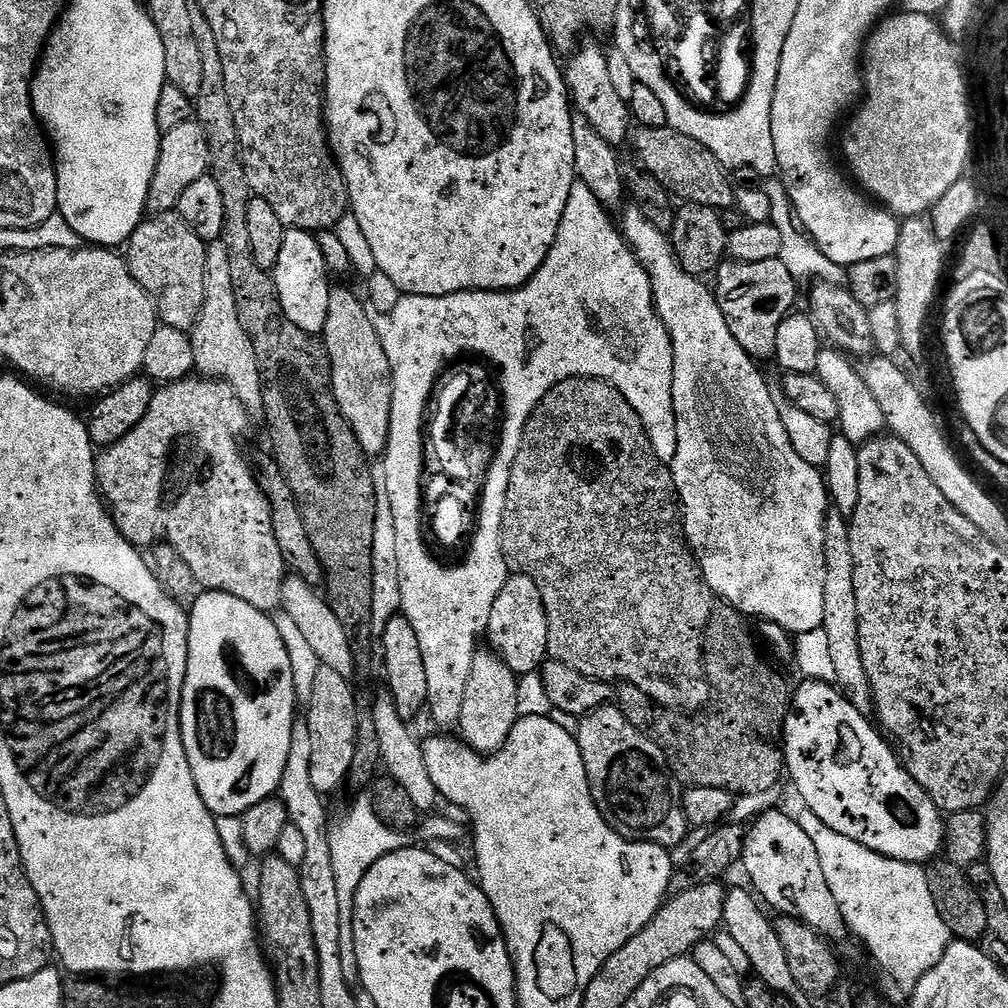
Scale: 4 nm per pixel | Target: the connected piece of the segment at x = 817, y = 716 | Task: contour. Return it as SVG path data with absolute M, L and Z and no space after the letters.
M805 679L803 683L804 685L800 689L795 689L792 698L792 709L788 711L788 717L784 723L784 762L787 779L792 779L790 781L791 787L796 788L798 794L802 794L802 798L806 798L806 806L810 806L810 810L814 810L814 814L818 814L818 818L822 818L822 822L826 822L826 826L830 826L830 830L838 830L838 834L842 834L846 838L874 850L886 858L894 858L898 862L910 862L911 864L924 866L935 861L946 848L946 820L938 805L930 798L930 794L926 794L926 790L922 790L922 786L918 786L916 779L911 776L907 767L902 763L901 757L899 755L896 757L892 753L893 745L881 735L877 725L873 721L872 725L868 721L869 717L865 713L859 712L844 697L844 693L840 691L839 687L824 684L821 680Z

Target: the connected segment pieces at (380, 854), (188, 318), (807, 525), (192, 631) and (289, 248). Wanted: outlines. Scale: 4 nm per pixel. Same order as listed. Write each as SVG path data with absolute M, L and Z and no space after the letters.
M364 798L364 800L356 800L352 804L352 809L348 812L348 817L341 822L340 825L335 825L334 831L330 835L330 858L334 858L334 878L336 879L336 885L338 885L338 903L340 903L340 940L338 942L338 947L342 953L342 967L343 967L343 976L346 978L346 982L350 982L354 986L359 985L360 982L360 971L358 970L358 954L354 954L354 898L358 894L358 886L362 886L362 878L366 878L366 870L370 870L370 866L374 866L374 862L378 862L378 858L386 858L386 854L391 852L397 852L399 848L411 848L413 847L414 840L411 840L413 837L411 835L396 832L390 826L386 826L378 818L378 814L374 810L371 799Z
M174 210L157 212L140 221L126 245L130 274L152 295L159 323L166 328L191 333L202 314L206 298L208 244Z
M635 206L627 208L623 209L625 212L622 235L625 242L636 253L638 262L646 270L648 277L652 279L652 297L656 303L656 314L666 326L674 350L672 405L676 415L678 450L670 467L676 483L676 494L682 509L684 533L688 539L688 544L696 553L696 560L700 563L706 582L723 603L732 605L749 618L761 616L759 618L761 621L782 626L789 634L799 634L815 628L823 628L824 611L826 610L826 518L830 511L830 497L825 477L822 475L821 469L810 466L810 462L802 462L802 458L798 458L794 446L790 446L790 434L786 434L786 426L782 426L778 406L774 406L772 388L764 381L764 376L760 373L761 365L753 360L750 354L746 354L746 350L742 350L742 346L738 344L738 338L734 338L734 334L730 332L730 326L722 314L720 304L716 301L715 291L709 285L707 288L701 277L692 276L686 272L672 248L669 233L658 230L652 225L646 218L646 214L642 214L640 208Z
M201 591L200 597L190 605L188 612L188 669L180 703L180 733L190 770L194 774L194 782L198 786L198 794L213 816L241 817L246 810L250 810L250 806L269 799L279 789L282 770L286 770L286 758L290 758L290 734L298 719L296 708L298 709L298 701L294 690L294 674L290 671L290 657L286 654L286 646L282 646L278 626L274 626L271 615L260 612L250 606L250 602L242 602L242 598L234 598L225 592Z
M297 228L285 229L281 253L273 268L273 280L279 292L280 305L290 322L300 330L321 335L329 316L329 294L332 282L325 266L325 258L318 246L316 236Z

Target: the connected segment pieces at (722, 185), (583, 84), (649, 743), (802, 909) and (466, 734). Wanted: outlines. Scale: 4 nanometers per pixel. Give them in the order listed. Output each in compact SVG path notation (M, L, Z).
M637 127L634 140L635 136L636 152L641 160L639 163L645 172L661 180L673 197L680 199L681 196L681 201L717 210L731 209L737 203L735 202L737 189L724 165L716 159L713 152L706 150L706 146L702 146L694 138L669 127Z
M581 43L577 47L572 60L566 64L566 79L570 89L571 99L577 113L585 115L598 132L613 146L620 146L624 139L629 139L630 129L634 121L630 115L630 104L620 97L618 90L610 79L610 66L605 49L600 49L596 44Z
M619 706L595 708L589 716L579 717L580 729L575 729L574 735L582 762L586 766L586 778L592 787L592 797L598 810L607 818L609 824L615 826L616 833L627 840L640 840L644 844L657 844L669 850L676 847L687 838L690 825L684 813L684 801L679 787L672 788L674 777L668 766L666 754L646 734L642 734L622 714Z
M784 811L764 812L757 818L756 825L747 829L743 868L752 879L755 895L769 909L777 908L777 913L795 916L829 941L837 942L843 938L846 925L842 910L838 908L830 886L826 886L826 874L822 874L818 850L814 848L814 842L810 842L806 830L802 830L802 826L798 826L798 822L794 822Z
M491 650L477 651L470 666L470 678L462 698L462 714L458 725L459 735L475 752L491 754L510 738L516 721L520 719L520 693L522 684L518 677L506 666L502 657Z

